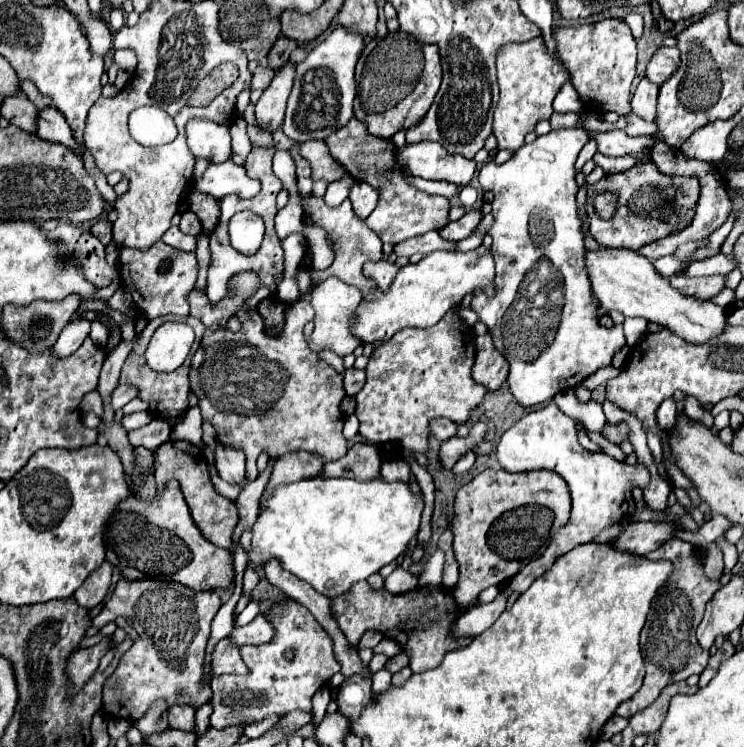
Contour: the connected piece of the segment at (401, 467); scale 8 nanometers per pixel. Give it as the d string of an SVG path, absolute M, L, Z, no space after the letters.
M405 459L385 461L381 465L381 477L385 481L409 481L409 477L411 477L411 465Z

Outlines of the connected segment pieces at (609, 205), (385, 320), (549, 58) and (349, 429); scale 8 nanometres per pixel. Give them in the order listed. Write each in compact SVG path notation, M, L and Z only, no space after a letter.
M603 193L595 197L595 211L601 219L609 219L615 213L615 197L611 193Z
M483 245L467 253L433 251L419 263L407 263L405 267L401 267L387 293L377 289L373 295L367 297L367 301L361 301L361 305L357 307L355 337L359 337L363 343L373 343L377 339L387 341L393 337L395 331L401 331L405 327L431 327L449 309L457 307L463 297L473 295L475 291L483 291L487 297L493 297L493 281L495 261L491 251Z
M537 37L527 43L505 45L497 55L497 79L499 79L499 101L493 117L493 135L497 137L497 149L517 151L523 139L533 131L539 119L549 119L553 113L553 99L559 89L571 79L567 65L549 53L545 39Z
M349 415L349 417L345 419L343 437L345 437L345 439L353 439L357 433L359 433L359 421L357 421L357 417L355 417L355 415Z

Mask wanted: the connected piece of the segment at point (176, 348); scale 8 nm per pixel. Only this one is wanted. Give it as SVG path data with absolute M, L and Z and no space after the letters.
M164 323L155 331L147 345L147 363L157 371L175 371L185 361L194 339L194 331L186 324Z

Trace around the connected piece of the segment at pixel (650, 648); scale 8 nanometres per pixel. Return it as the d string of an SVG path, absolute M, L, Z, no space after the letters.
M669 539L663 543L657 551L645 555L649 559L671 559L675 563L675 571L671 579L661 587L657 593L651 611L647 615L647 623L641 631L641 653L645 659L647 675L643 681L643 687L625 703L617 707L619 717L633 717L635 713L649 707L663 687L685 681L693 673L701 673L707 667L709 653L703 651L703 647L697 643L695 629L703 619L703 611L707 601L713 597L713 593L719 589L717 581L709 581L703 573L701 557L697 557L691 543L681 539Z

